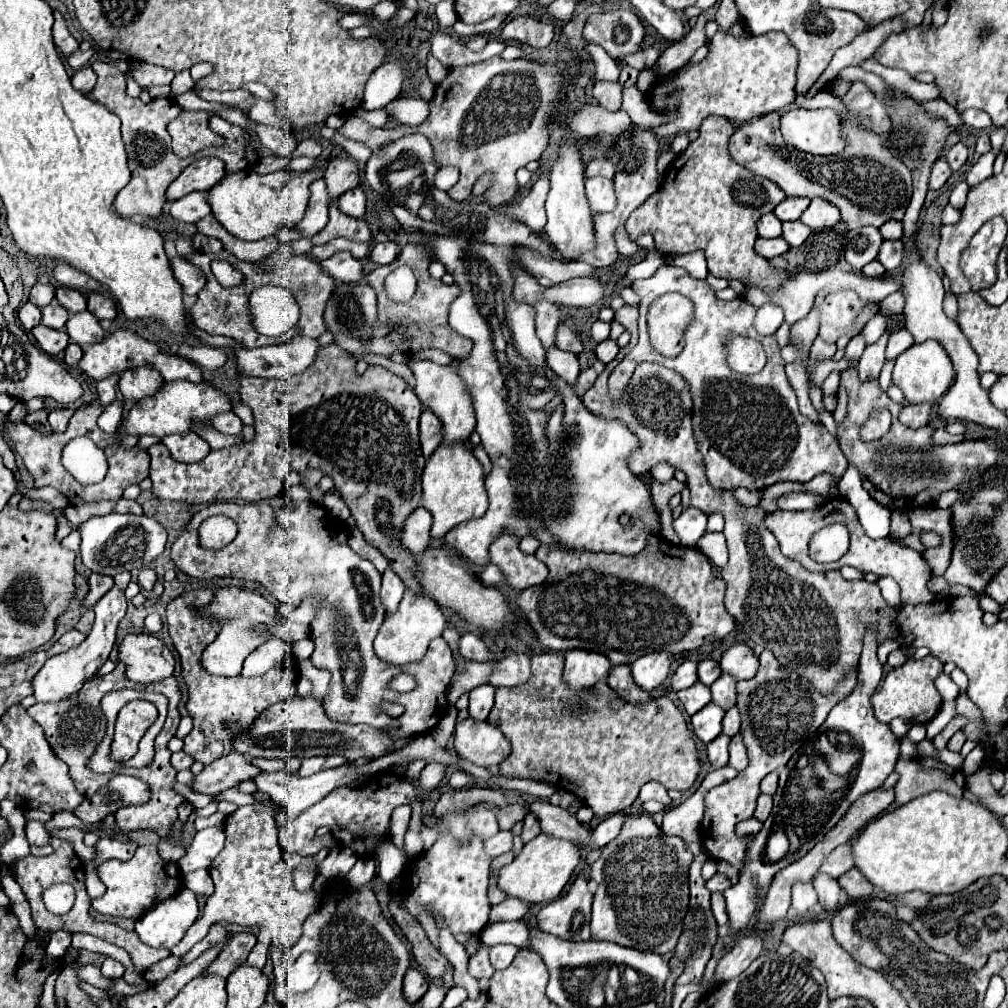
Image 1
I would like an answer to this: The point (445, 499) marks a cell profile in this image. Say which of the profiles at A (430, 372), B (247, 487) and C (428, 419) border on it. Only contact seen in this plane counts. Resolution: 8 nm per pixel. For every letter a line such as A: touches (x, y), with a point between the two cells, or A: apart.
A: touches (454, 441)
B: touches (421, 483)
C: touches (434, 450)

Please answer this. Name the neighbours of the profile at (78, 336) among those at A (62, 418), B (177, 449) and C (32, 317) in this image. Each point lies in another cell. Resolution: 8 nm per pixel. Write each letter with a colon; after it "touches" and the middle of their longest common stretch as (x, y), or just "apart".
A: apart
B: apart
C: apart

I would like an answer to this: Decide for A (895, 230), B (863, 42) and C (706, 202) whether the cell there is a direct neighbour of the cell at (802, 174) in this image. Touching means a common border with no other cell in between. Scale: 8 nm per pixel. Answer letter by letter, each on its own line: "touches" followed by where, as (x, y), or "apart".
A: touches (889, 221)
B: touches (815, 94)
C: touches (748, 168)

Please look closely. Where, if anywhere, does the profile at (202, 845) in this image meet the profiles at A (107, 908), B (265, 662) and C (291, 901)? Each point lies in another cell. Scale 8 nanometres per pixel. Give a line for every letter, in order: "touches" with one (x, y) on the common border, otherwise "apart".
A: touches (179, 869)
B: apart
C: touches (221, 849)

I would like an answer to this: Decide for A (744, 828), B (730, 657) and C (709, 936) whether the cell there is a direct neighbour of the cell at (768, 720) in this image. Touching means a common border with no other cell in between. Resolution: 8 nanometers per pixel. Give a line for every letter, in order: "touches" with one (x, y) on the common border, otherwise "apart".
A: touches (737, 823)
B: touches (755, 673)
C: touches (705, 849)

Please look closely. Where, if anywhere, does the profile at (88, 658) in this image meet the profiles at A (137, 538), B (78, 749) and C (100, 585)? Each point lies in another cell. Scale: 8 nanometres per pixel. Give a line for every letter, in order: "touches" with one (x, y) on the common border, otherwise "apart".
A: touches (122, 572)
B: touches (69, 695)
C: touches (104, 594)

